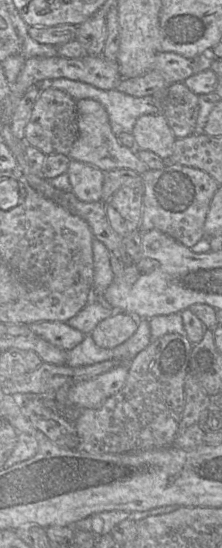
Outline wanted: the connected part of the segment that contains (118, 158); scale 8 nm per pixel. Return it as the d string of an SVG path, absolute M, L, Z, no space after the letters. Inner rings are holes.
M80 99L76 101L76 109L78 136L68 154L71 160L90 164L105 173L115 169L131 169L138 174L143 174L149 170L147 165L138 157L135 149L120 144L111 129L107 111L101 103L93 99Z

